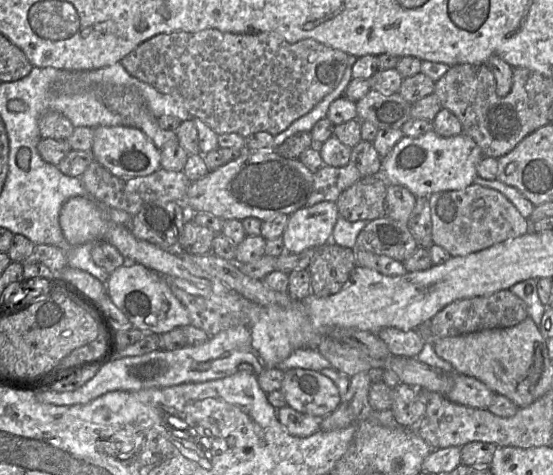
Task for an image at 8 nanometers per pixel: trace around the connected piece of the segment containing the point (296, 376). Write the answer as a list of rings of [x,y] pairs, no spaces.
[[[286,370],[280,390],[288,406],[310,416],[325,417],[341,403],[336,384],[315,370]]]

